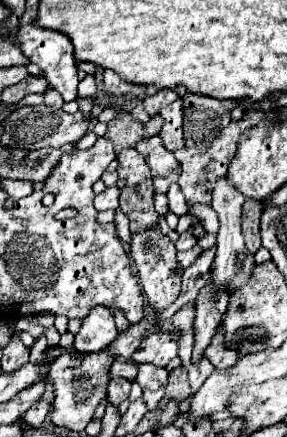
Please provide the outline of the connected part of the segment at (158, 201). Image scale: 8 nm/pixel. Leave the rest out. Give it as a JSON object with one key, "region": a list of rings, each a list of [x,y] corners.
{"region":[[[159,137],[143,139],[135,145],[137,151],[147,159],[147,165],[153,175],[153,189],[155,189],[155,209],[159,215],[165,215],[169,211],[167,207],[167,187],[175,183],[181,175],[179,161],[173,157],[171,151],[167,151]]]}

